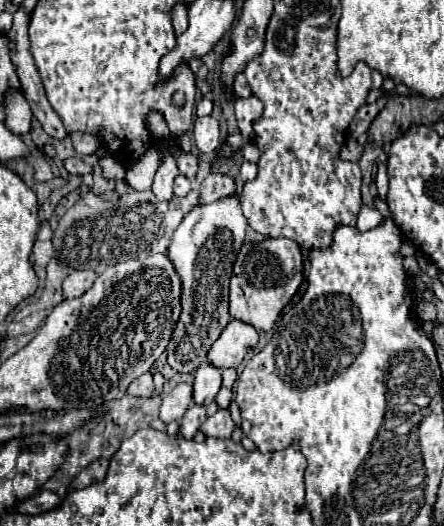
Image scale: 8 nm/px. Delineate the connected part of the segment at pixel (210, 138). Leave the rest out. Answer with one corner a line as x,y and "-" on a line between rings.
211,115
207,117
199,117
195,121
195,129
193,129
193,135
195,135
195,145
199,147
201,153
209,155
213,151
217,151
223,143
221,139
221,131
219,131
219,121

